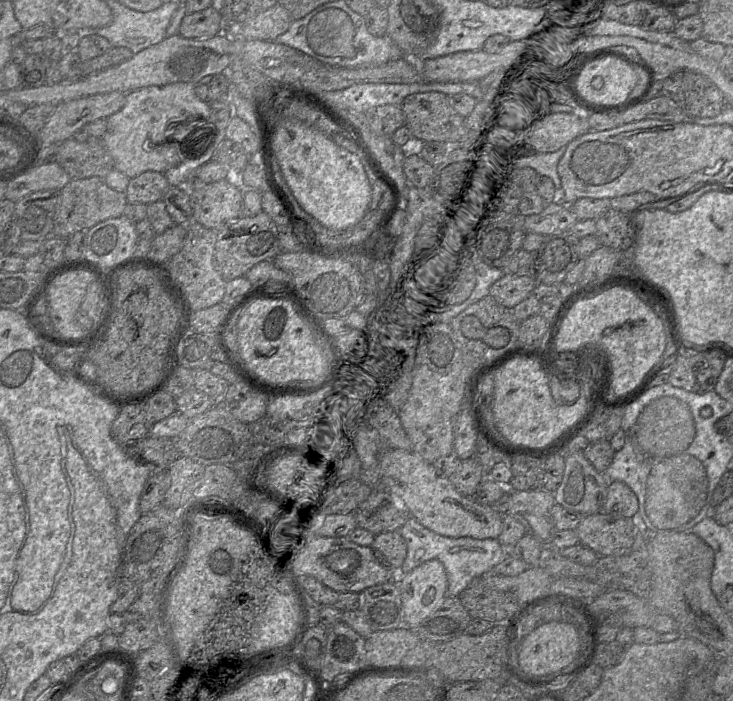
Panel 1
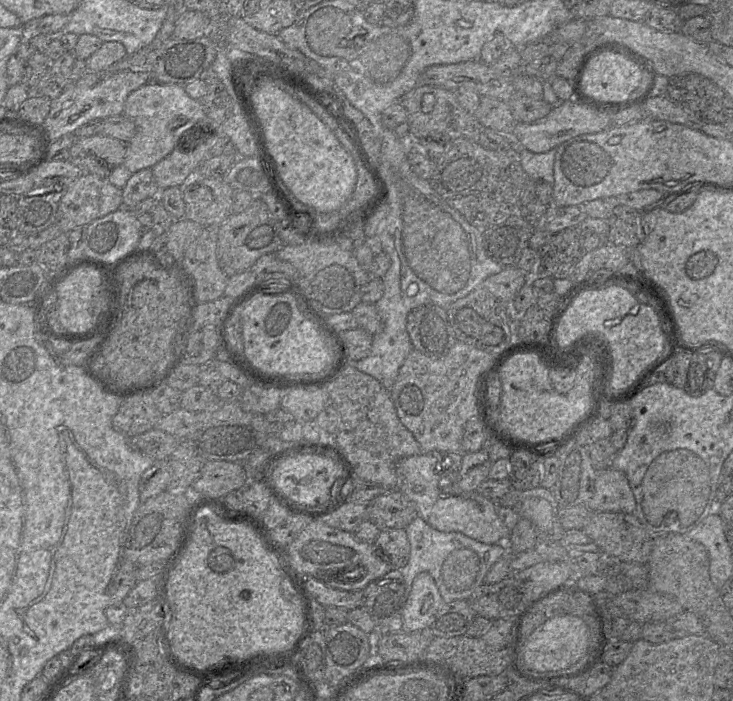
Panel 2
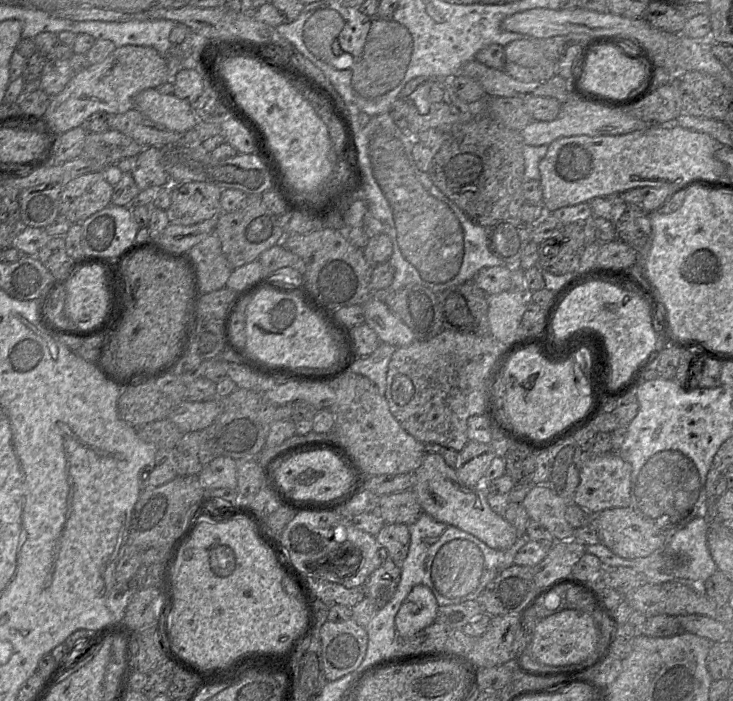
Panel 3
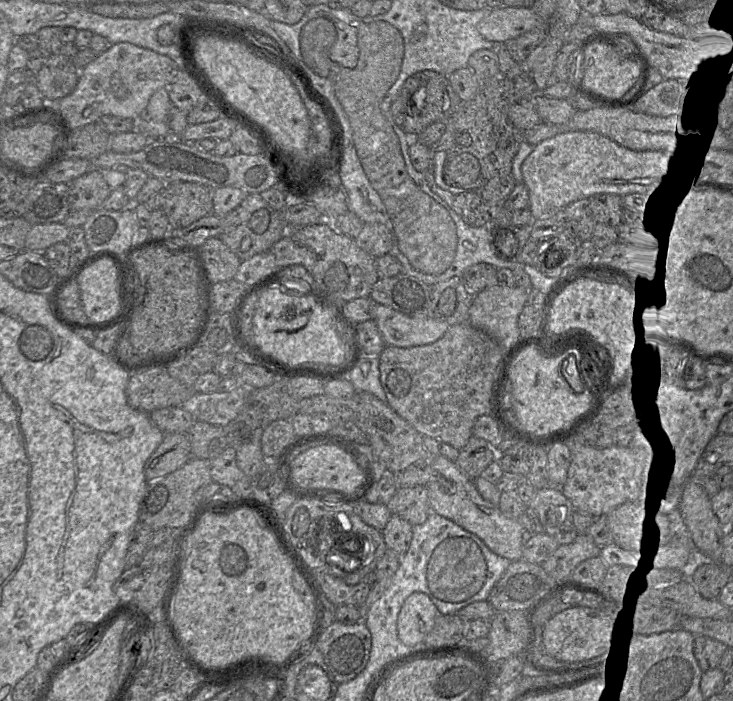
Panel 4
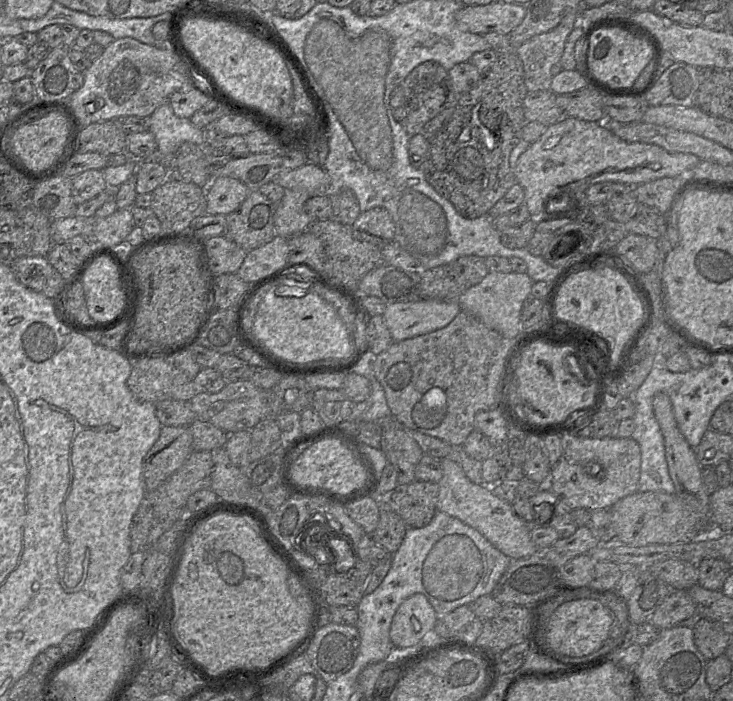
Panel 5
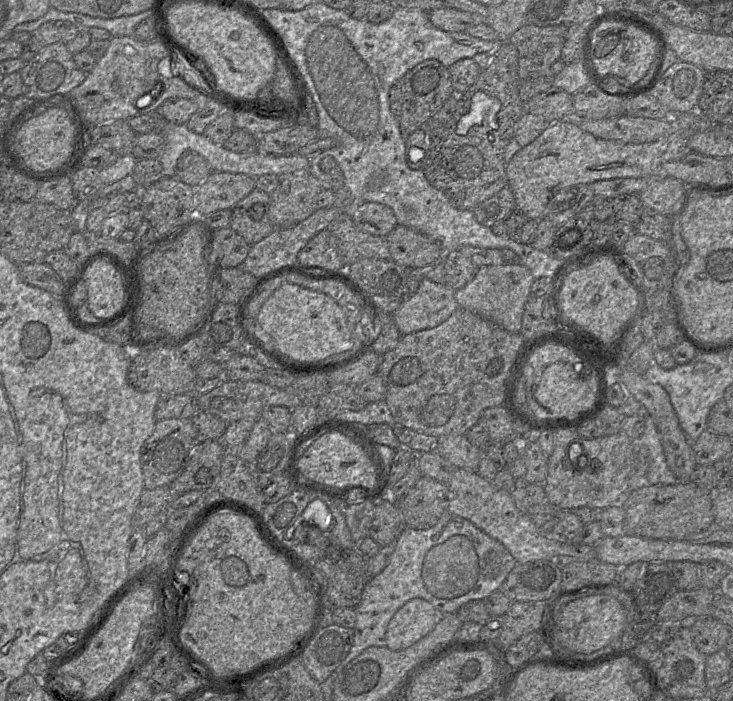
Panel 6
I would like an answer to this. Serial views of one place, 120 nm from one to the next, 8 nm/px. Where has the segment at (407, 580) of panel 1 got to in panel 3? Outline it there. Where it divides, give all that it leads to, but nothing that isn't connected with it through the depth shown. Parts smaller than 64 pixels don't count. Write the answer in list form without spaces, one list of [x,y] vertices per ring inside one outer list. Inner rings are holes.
[[[416,585],[407,595],[395,617],[399,638],[410,638],[436,620],[438,603],[432,591]]]

